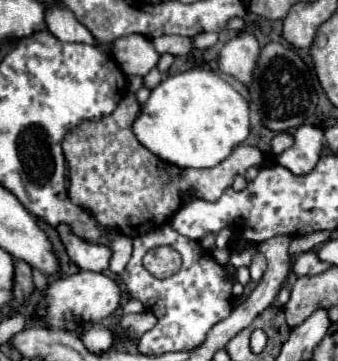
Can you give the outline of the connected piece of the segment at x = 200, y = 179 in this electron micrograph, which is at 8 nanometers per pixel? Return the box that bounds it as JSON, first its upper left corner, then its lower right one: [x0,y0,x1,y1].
[63,92,263,238]

